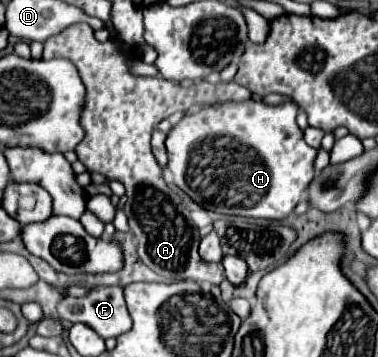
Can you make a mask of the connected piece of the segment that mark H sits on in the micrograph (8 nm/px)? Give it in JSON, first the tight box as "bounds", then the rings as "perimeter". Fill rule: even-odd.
{"bounds":[167,101,317,219],"perimeter":[[[225,101],[225,103],[217,103],[217,105],[209,105],[199,109],[193,115],[185,115],[167,135],[167,155],[169,155],[169,171],[173,173],[173,183],[183,189],[195,203],[199,203],[201,207],[209,209],[209,211],[217,211],[223,215],[243,215],[243,217],[259,217],[259,219],[285,219],[291,215],[291,211],[295,209],[295,205],[299,203],[303,191],[307,189],[309,181],[313,179],[313,159],[317,155],[317,151],[313,147],[309,147],[303,139],[303,131],[297,127],[295,123],[295,115],[297,115],[297,105],[293,101],[285,101],[279,105],[265,105],[261,101]]]}

